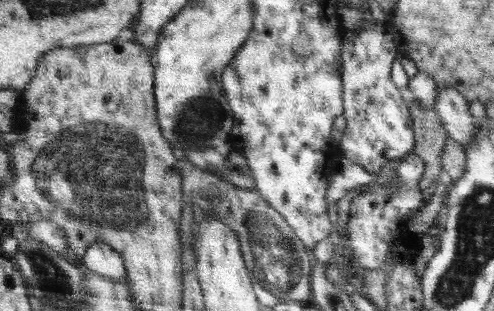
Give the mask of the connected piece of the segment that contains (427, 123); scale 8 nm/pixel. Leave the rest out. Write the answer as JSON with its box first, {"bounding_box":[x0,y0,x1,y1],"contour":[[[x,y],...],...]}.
{"bounding_box":[408,105,448,189],"contour":[[[408,105],[412,115],[412,127],[414,127],[414,157],[420,157],[424,161],[424,179],[420,179],[420,189],[426,189],[432,183],[438,183],[438,177],[442,173],[442,153],[446,147],[448,131],[442,127],[442,119],[438,113],[422,111],[418,105]]]}

